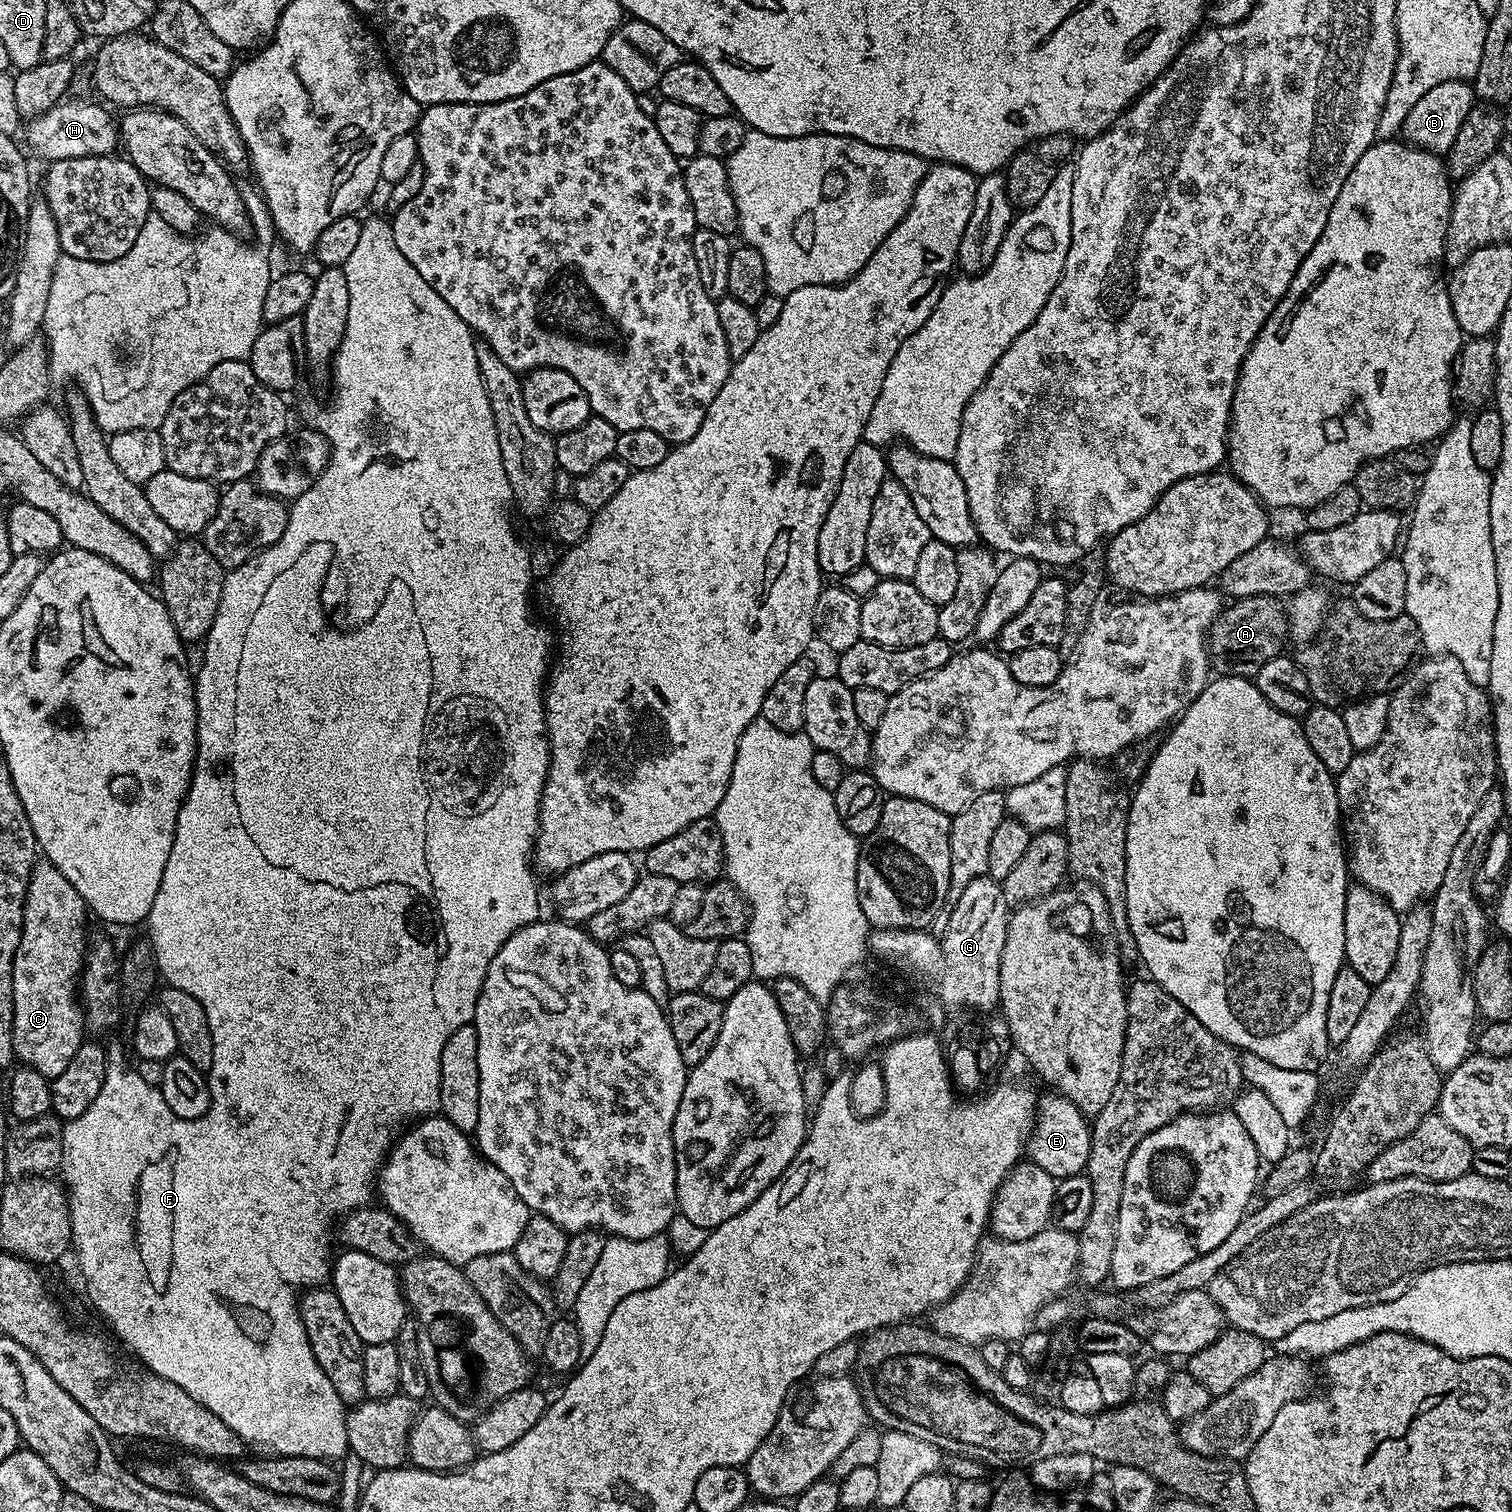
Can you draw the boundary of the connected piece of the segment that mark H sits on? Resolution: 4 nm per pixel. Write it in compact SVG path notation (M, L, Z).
M61 102L53 106L43 116L35 116L27 121L28 148L36 156L41 156L45 162L55 160L86 158L90 155L110 156L118 148L118 124L107 112L109 109L103 103L78 104L76 102Z

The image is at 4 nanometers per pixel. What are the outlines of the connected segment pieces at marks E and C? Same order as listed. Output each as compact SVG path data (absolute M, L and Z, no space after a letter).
M1048 1090L1045 1093L1045 1096L1039 1097L1036 1105L1036 1123L1032 1125L1032 1134L1028 1138L1026 1156L1031 1163L1042 1166L1042 1170L1046 1170L1046 1174L1050 1174L1059 1182L1071 1176L1081 1175L1087 1169L1092 1130L1089 1117L1084 1116L1082 1110L1078 1110L1078 1106L1074 1106L1065 1096L1055 1090Z
M40 858L32 866L32 873L28 879L28 889L24 899L24 917L22 918L22 938L18 942L18 950L14 954L14 1054L16 1060L25 1068L38 1070L38 1074L45 1076L49 1082L56 1079L62 1070L66 1070L70 1058L78 1054L81 1044L85 1043L86 1021L82 1011L81 1001L78 999L78 977L84 967L86 949L90 944L88 936L88 920L90 909L84 900L62 878L49 860Z

